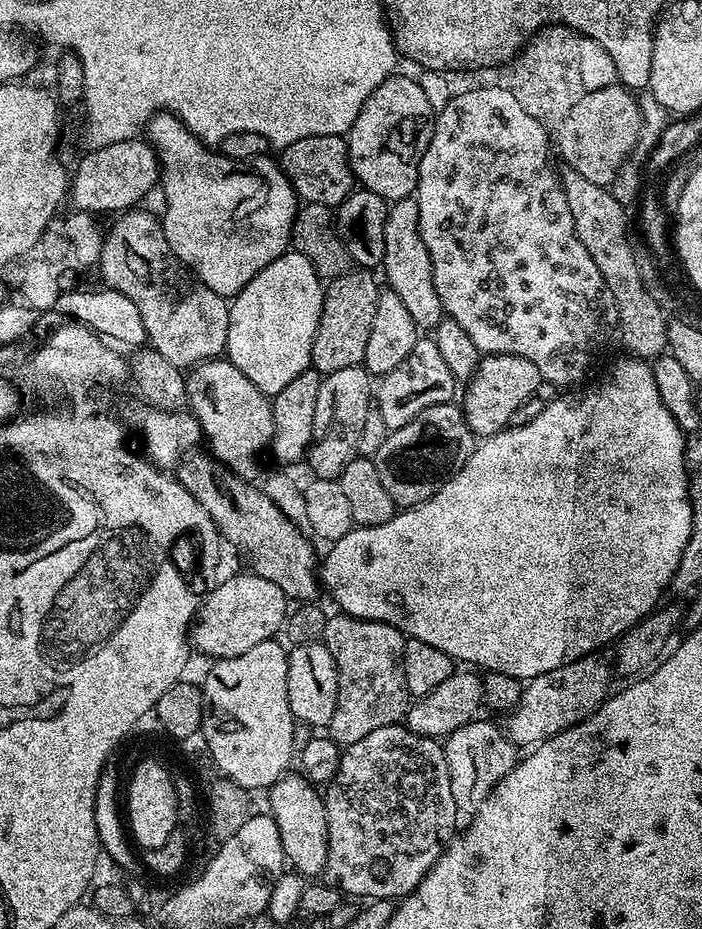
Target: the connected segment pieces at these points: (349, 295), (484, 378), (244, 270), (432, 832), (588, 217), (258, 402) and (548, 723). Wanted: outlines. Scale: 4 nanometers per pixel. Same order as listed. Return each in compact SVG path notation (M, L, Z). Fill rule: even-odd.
M349 270L338 278L327 281L322 302L322 314L318 318L318 330L314 334L312 343L312 363L321 374L334 370L346 370L346 366L360 366L364 363L366 354L366 341L370 338L370 326L374 326L374 310L378 310L378 298L382 291L381 285L376 285L376 280L371 271Z
M510 354L485 355L472 379L467 381L465 388L468 389L464 392L464 404L462 403L464 421L473 437L492 436L509 427L510 414L514 414L514 410L518 410L522 402L534 396L540 382L538 366L534 366L534 362L526 362L526 358Z
M156 112L148 119L146 140L160 159L158 184L161 189L164 187L162 223L166 242L197 280L218 295L231 298L247 286L254 274L289 251L298 197L271 155L255 156L253 160L226 158L219 150L203 144L172 112Z
M403 723L382 726L374 734L366 734L366 738L347 745L340 753L338 770L327 781L326 788L328 793L325 791L322 799L328 823L328 853L322 880L349 897L395 901L409 896L457 835L458 813L454 794L450 794L450 770L446 766L443 743L414 734Z
M570 166L561 167L558 175L566 194L566 203L570 206L570 214L574 218L574 230L582 246L590 250L594 266L602 270L602 278L610 294L614 294L621 346L628 351L625 353L629 357L645 362L655 360L668 347L667 322L660 319L655 304L649 303L648 296L644 296L640 282L636 280L638 269L632 262L632 252L629 251L627 241L630 237L629 219L619 195L607 187L594 185L589 179L582 178L582 174Z
M227 358L204 360L191 369L186 376L188 408L200 423L200 431L205 435L205 441L212 455L220 460L236 476L247 481L253 481L258 472L256 456L260 450L271 443L273 434L273 412L269 397L265 396L250 378L242 374Z
M600 654L583 656L566 666L558 666L558 670L550 670L550 674L538 674L538 678L527 681L519 704L507 713L508 721L502 724L508 739L517 746L535 746L597 712L610 695L608 683L614 680L613 665L602 657Z

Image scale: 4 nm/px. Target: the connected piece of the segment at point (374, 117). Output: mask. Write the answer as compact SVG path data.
M400 75L389 76L382 82L382 86L378 86L378 90L374 90L374 94L370 94L370 98L366 98L354 126L346 134L350 166L359 187L378 194L389 202L409 199L415 193L422 154L432 137L434 123L434 111L430 102L426 100L418 80L412 76L410 78Z

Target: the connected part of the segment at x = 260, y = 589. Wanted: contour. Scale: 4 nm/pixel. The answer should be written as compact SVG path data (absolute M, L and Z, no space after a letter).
M245 574L221 579L203 597L200 611L190 629L190 640L200 652L216 660L234 658L246 654L246 650L258 646L258 642L273 639L283 629L290 611L290 601L274 582L261 576Z

